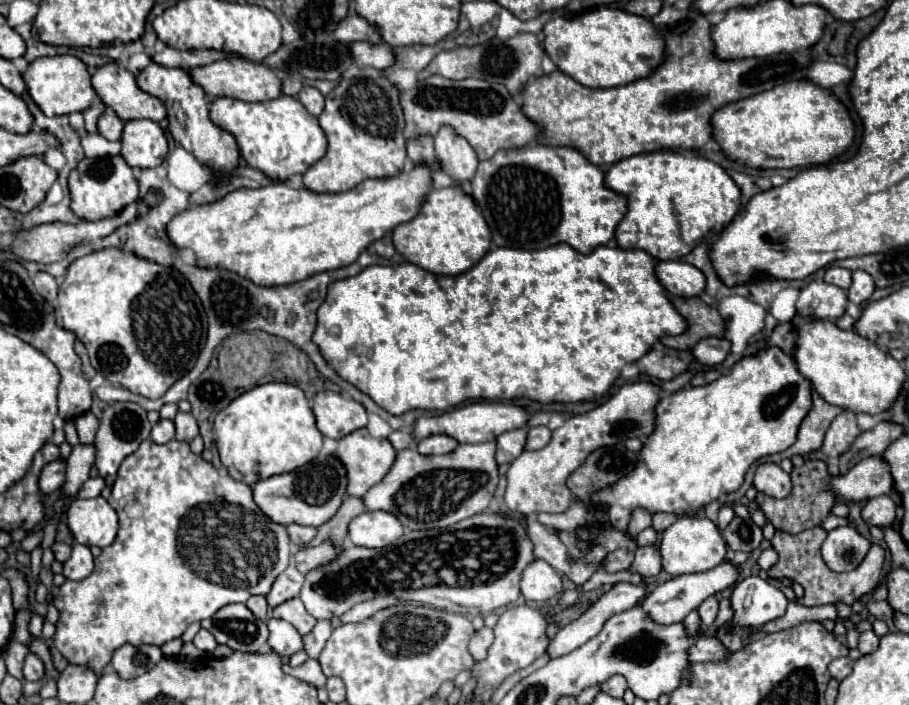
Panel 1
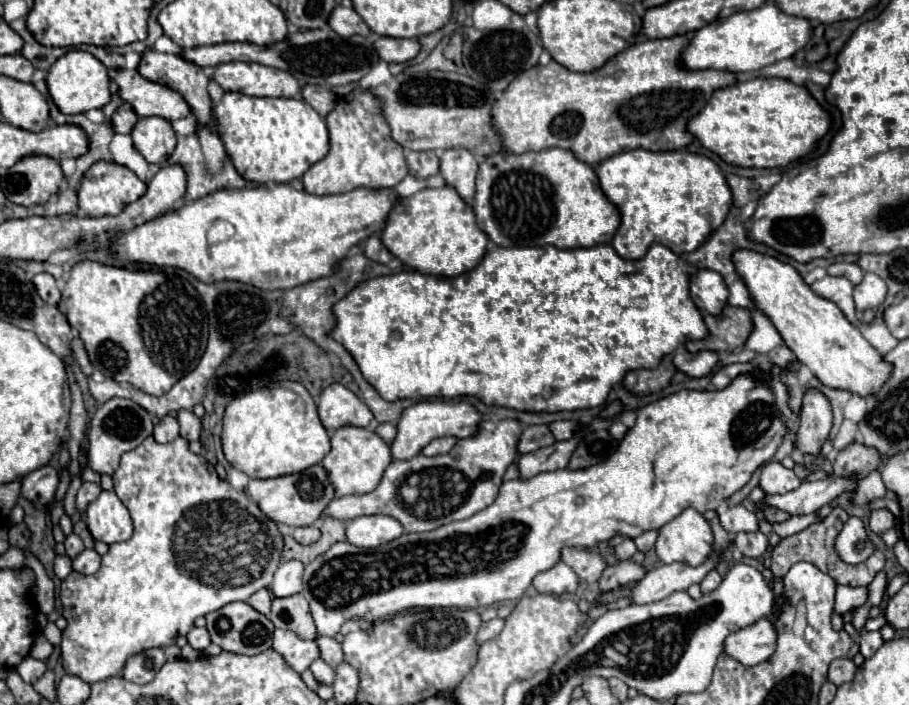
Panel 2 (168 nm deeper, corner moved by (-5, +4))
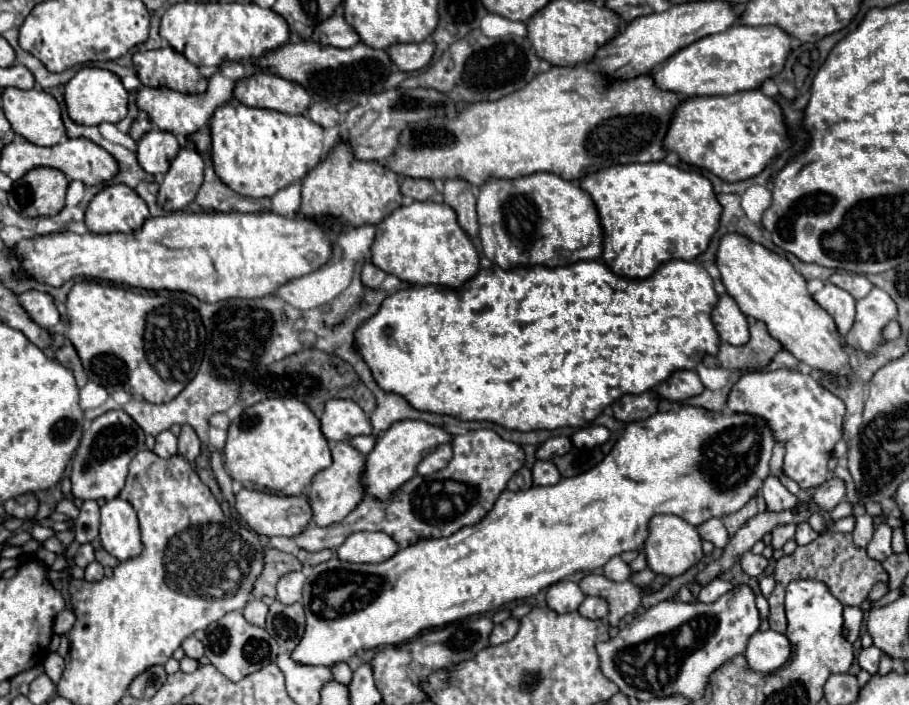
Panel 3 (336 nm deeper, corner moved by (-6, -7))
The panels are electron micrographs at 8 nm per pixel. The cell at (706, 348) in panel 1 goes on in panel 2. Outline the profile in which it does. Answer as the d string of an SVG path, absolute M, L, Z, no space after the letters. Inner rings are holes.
M704 350L698 354L690 354L690 352L674 354L674 366L680 372L686 372L688 376L694 378L708 376L716 364L718 364L718 352L714 350Z

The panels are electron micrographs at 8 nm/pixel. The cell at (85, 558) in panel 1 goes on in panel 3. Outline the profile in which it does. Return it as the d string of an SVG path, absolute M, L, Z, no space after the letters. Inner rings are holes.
M97 561L89 563L87 569L85 569L85 579L87 581L101 581L103 579L103 567L101 567L101 563L97 563Z

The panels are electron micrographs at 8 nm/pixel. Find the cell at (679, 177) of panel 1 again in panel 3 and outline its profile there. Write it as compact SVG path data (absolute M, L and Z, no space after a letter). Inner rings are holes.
M663 161L629 163L603 167L579 181L579 187L587 191L599 211L603 229L603 263L617 275L629 279L645 279L669 259L695 261L709 245L713 233L719 227L719 201L713 193L709 179L695 171L685 171Z

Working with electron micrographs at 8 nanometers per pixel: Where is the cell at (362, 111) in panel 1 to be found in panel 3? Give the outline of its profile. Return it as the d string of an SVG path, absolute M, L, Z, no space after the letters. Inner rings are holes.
M347 143L337 145L315 169L311 169L301 181L301 213L313 219L317 225L343 233L359 225L377 225L397 207L401 207L399 175L379 163L357 161Z

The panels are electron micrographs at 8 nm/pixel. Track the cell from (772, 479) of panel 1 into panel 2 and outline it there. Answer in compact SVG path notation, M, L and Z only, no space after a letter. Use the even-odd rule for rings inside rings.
M768 462L760 468L760 488L766 494L786 494L796 490L800 484L802 480L780 462Z

